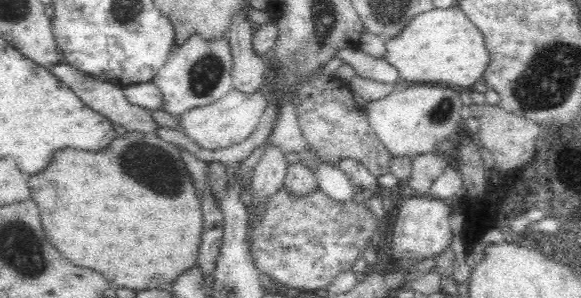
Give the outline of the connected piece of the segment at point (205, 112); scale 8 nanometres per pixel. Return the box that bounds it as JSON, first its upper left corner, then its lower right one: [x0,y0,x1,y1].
[181,89,268,151]

